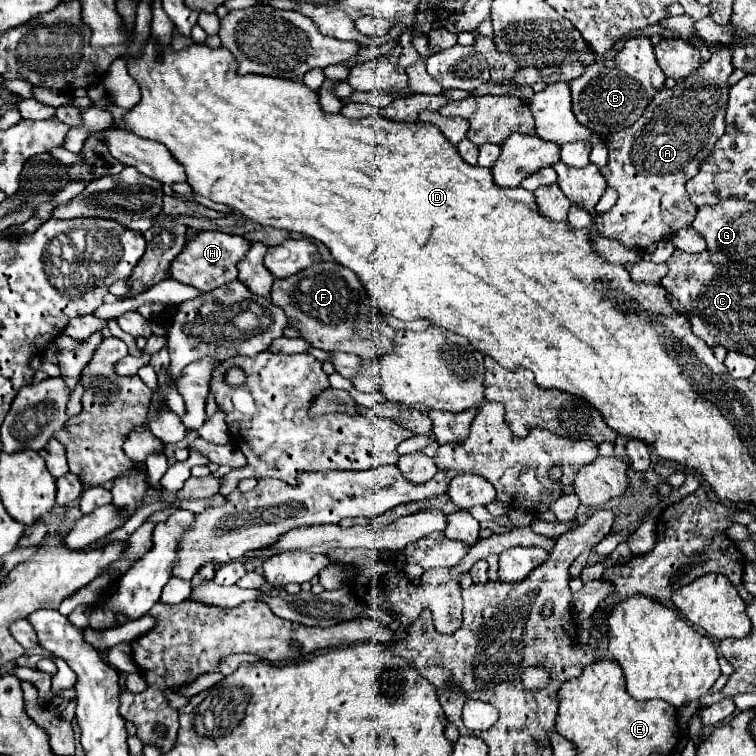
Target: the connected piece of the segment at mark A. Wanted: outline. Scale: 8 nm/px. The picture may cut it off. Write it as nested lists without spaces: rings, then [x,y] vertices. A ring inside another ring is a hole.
[[[720,47],[692,75],[678,81],[672,89],[660,89],[652,97],[652,103],[648,103],[648,111],[644,111],[644,115],[636,123],[632,123],[632,127],[626,127],[624,131],[616,131],[606,137],[610,155],[608,165],[602,167],[600,173],[604,175],[608,187],[618,191],[618,201],[610,211],[606,211],[604,215],[596,215],[594,219],[596,231],[602,237],[616,239],[628,249],[646,249],[660,239],[672,237],[678,229],[692,225],[698,207],[688,199],[686,183],[700,171],[702,161],[710,155],[716,141],[724,135],[728,77],[732,71],[734,67],[730,51],[726,47]]]

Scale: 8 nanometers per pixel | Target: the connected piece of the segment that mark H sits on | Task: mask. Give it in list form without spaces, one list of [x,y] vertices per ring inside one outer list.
[[[200,231],[194,239],[186,243],[182,253],[172,261],[170,267],[170,279],[176,279],[184,285],[190,285],[202,293],[212,291],[220,285],[226,285],[238,277],[236,263],[244,257],[244,253],[250,249],[248,241],[240,235],[228,235],[222,231]]]

